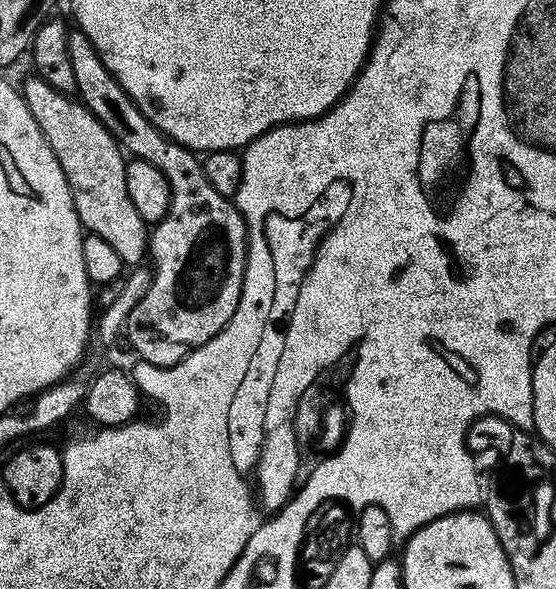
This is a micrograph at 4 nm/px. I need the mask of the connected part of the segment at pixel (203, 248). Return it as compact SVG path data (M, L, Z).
M70 29L67 52L71 55L71 65L75 71L76 97L102 122L107 132L111 132L111 136L121 145L122 151L128 152L132 157L147 160L147 164L159 168L159 172L163 172L163 176L169 181L169 210L161 217L161 221L152 227L149 236L147 254L153 271L151 288L147 288L147 296L143 296L143 300L135 304L131 316L125 321L124 333L127 338L129 334L129 342L140 361L156 366L173 366L176 362L190 357L197 347L207 344L217 334L222 333L235 316L245 279L245 258L249 254L249 233L245 227L245 218L237 211L236 201L215 192L211 180L207 180L202 159L186 146L173 142L162 130L155 128L155 124L151 124L151 120L147 120L143 112L139 112L135 100L131 100L131 96L123 92L119 80L115 80L115 76L107 72L107 64L99 60L95 44L87 40L82 30Z

